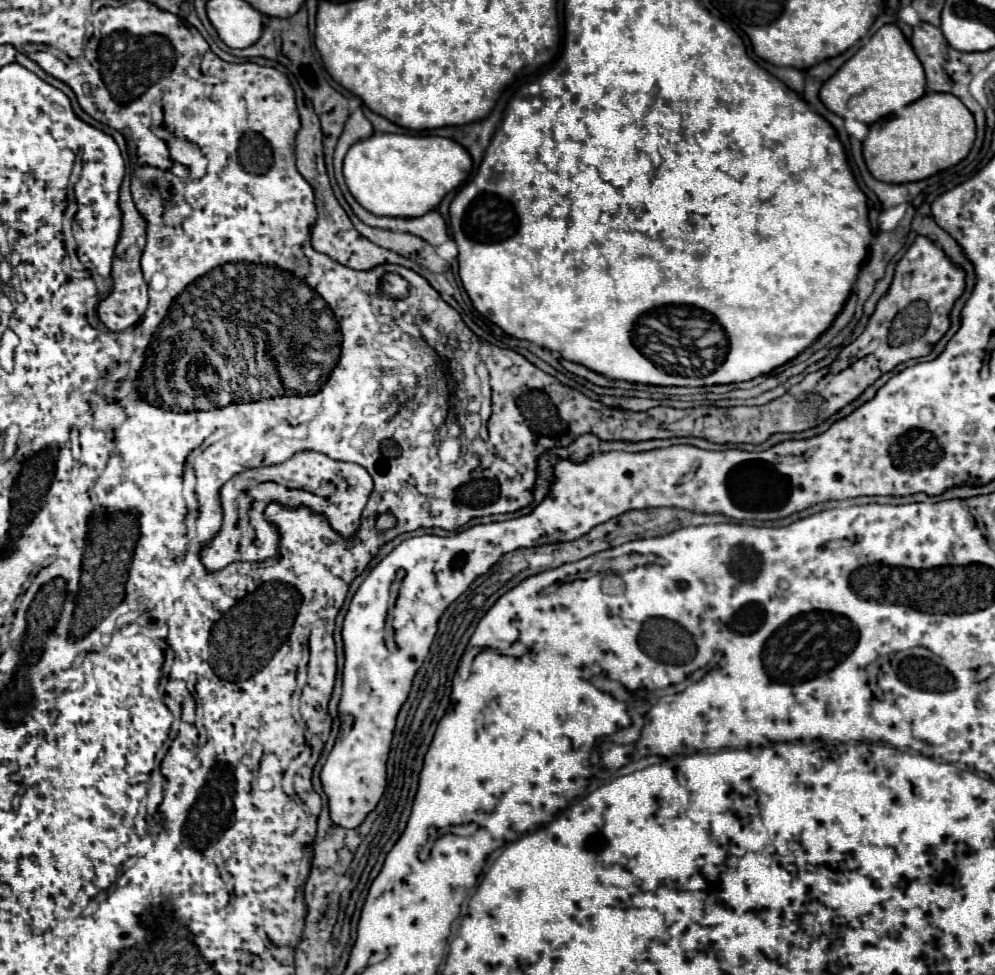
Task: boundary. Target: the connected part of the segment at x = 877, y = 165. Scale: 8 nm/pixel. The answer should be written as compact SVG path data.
M924 93L918 101L910 103L906 107L906 115L896 115L888 119L880 119L870 125L868 137L862 143L864 161L874 177L884 183L910 183L926 179L938 171L944 171L948 167L954 167L960 163L968 153L976 139L976 125L972 113L962 105L960 99L956 99L950 93Z

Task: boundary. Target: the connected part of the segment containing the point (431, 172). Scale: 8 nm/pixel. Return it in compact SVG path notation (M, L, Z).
M374 133L366 141L354 143L344 157L344 179L354 199L374 215L384 217L420 217L440 205L446 193L454 191L464 183L472 171L472 159L468 151L452 139L434 135L394 135Z

